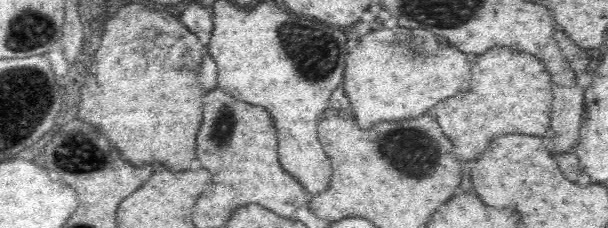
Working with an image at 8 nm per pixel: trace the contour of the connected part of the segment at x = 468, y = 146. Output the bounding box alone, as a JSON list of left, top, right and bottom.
[430,46,553,159]

